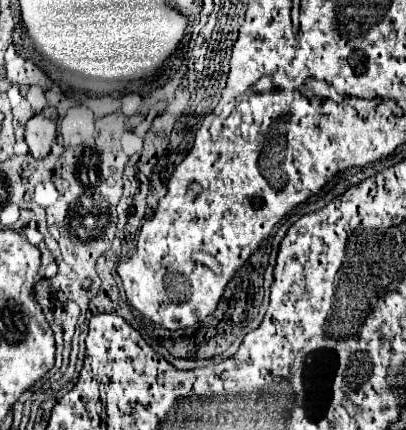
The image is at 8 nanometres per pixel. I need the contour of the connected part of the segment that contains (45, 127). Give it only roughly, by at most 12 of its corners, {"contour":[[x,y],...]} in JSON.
{"contour":[[46,106],[26,124],[26,144],[36,160],[56,142],[56,108]]}

